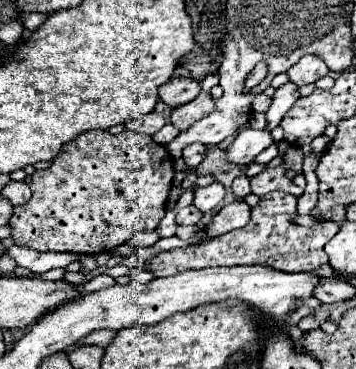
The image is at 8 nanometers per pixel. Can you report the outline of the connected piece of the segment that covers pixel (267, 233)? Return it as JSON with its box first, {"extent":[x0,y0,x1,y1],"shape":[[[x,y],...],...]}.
{"extent":[144,191,340,277],"shape":[[[274,191],[264,195],[256,207],[252,207],[252,219],[246,227],[228,231],[218,235],[202,245],[192,245],[186,249],[164,251],[152,259],[144,261],[144,269],[152,269],[156,277],[178,275],[188,269],[204,269],[204,267],[220,267],[220,265],[266,265],[278,271],[314,271],[328,263],[324,253],[326,241],[330,241],[340,229],[338,223],[326,223],[318,229],[306,229],[294,223],[296,217],[296,197],[290,193]]]}

